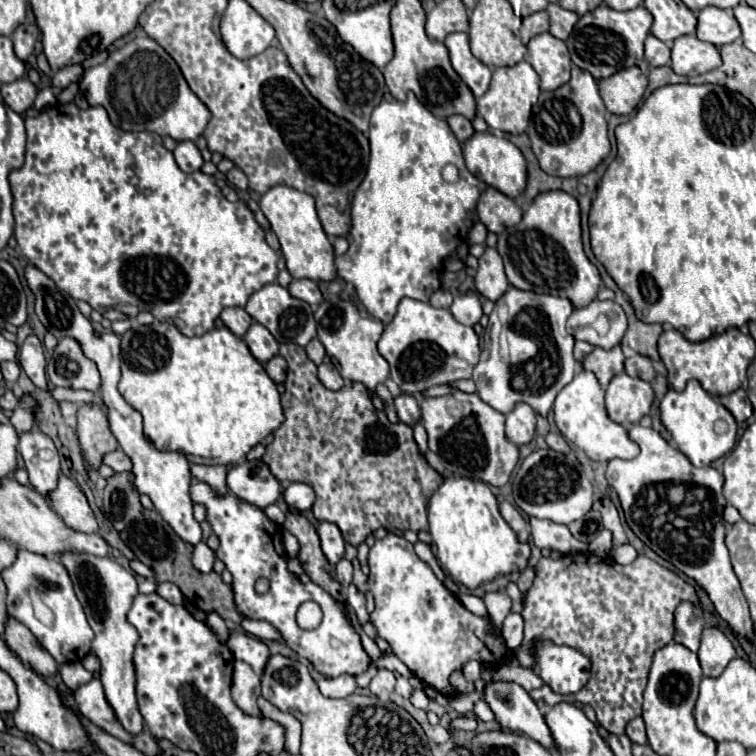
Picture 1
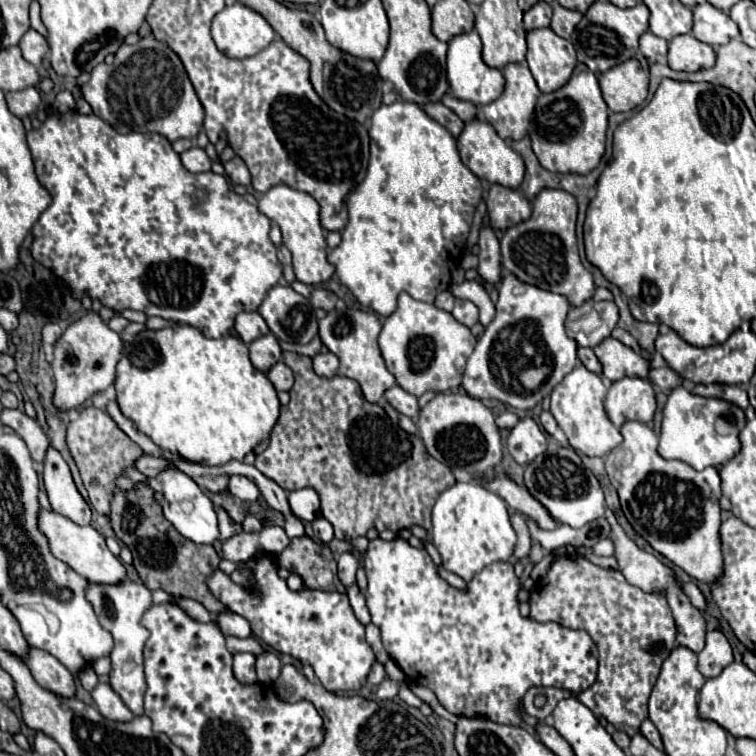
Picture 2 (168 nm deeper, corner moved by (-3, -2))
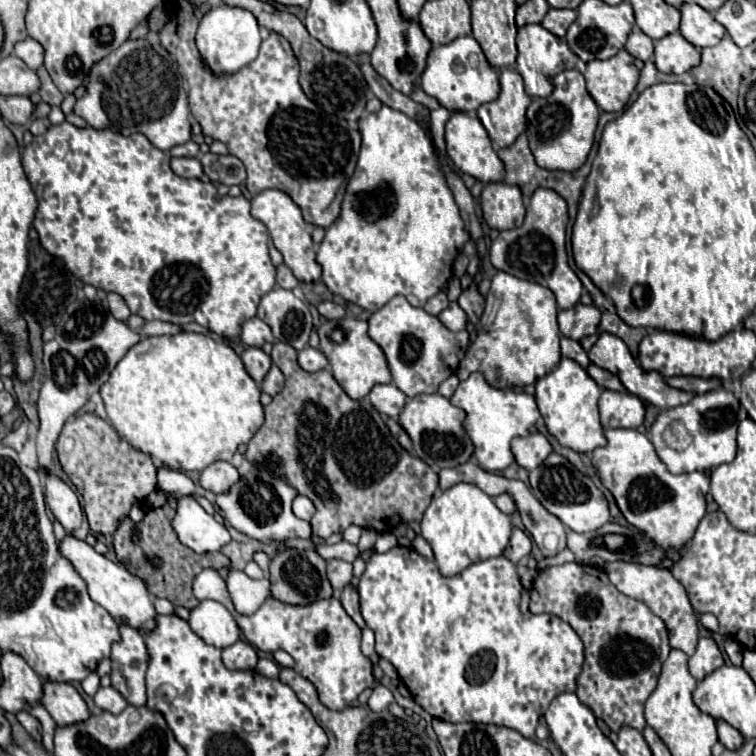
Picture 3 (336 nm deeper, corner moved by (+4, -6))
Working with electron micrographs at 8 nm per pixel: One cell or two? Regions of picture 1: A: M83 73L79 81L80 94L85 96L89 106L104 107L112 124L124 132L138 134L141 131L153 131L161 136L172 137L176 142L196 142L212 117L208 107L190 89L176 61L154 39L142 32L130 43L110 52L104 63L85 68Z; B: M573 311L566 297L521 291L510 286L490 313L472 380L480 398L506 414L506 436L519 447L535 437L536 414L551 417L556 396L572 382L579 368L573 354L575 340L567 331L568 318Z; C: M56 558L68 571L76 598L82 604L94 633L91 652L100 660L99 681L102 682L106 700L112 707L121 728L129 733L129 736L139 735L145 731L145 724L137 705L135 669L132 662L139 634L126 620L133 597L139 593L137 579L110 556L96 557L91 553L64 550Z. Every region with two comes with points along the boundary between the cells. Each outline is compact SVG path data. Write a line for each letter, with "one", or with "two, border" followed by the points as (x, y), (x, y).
A: one
B: two, border (506, 414), (521, 401), (526, 403), (535, 414)
C: one

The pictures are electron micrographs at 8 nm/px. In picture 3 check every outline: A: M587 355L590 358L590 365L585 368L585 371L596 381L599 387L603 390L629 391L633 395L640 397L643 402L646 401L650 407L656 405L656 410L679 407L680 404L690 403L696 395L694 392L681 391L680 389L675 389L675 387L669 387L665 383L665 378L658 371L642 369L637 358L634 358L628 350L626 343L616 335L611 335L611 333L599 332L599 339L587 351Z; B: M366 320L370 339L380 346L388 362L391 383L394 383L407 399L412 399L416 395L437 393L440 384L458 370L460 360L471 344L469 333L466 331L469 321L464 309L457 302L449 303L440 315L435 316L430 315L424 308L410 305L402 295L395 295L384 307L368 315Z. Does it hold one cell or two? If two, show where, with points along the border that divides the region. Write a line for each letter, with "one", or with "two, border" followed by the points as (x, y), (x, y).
A: two, border (590, 362), (611, 372), (624, 389)
B: two, border (437, 316), (450, 330), (465, 330)

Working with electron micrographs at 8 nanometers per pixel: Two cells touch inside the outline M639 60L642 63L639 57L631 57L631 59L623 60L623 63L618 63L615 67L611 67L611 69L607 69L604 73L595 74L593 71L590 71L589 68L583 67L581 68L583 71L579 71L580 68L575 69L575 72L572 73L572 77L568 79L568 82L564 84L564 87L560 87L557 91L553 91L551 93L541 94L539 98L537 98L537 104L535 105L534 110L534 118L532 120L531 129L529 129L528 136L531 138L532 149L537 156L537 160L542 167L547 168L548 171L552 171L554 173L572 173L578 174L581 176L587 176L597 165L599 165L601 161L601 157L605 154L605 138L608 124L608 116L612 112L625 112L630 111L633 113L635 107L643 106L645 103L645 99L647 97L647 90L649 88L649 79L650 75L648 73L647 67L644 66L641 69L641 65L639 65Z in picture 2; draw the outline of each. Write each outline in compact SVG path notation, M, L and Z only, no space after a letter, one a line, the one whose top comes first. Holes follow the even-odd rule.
M631 57L598 74L602 96L611 113L633 113L635 107L645 103L650 75L647 67L641 69L639 60L642 63L639 57Z
M589 68L575 69L572 77L557 91L537 98L534 118L528 136L532 149L542 167L554 173L587 176L605 154L605 138L610 109L605 103L597 80L598 74Z

